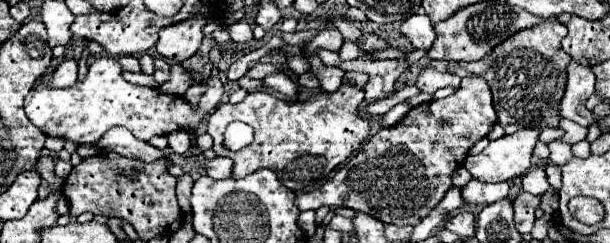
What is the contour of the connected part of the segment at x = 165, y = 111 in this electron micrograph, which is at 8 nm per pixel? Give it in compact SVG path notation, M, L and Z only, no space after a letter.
M101 57L96 59L89 67L86 78L79 83L78 81L69 87L69 89L51 89L49 87L50 77L46 75L43 77L39 87L37 89L31 89L29 95L25 97L25 113L27 117L31 119L31 123L35 127L39 127L45 135L51 135L51 137L61 137L61 139L69 139L69 141L75 141L79 145L95 145L97 139L101 139L101 135L113 127L113 125L123 125L127 127L137 139L141 141L149 141L153 135L167 135L171 131L177 131L177 129L185 129L185 131L195 131L201 123L201 119L205 115L209 115L219 103L221 103L221 97L223 97L223 83L219 77L203 77L199 79L201 75L195 73L193 75L193 85L195 83L201 83L205 85L205 93L201 95L201 101L197 107L193 107L189 101L185 101L181 95L165 95L161 93L159 89L153 89L153 87L141 87L141 85L131 85L131 83L125 81L121 75L121 67L117 58Z

